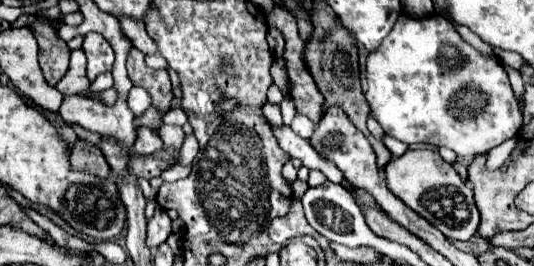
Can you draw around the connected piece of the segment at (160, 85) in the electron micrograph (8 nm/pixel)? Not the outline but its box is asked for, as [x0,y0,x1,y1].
[127,46,173,114]

